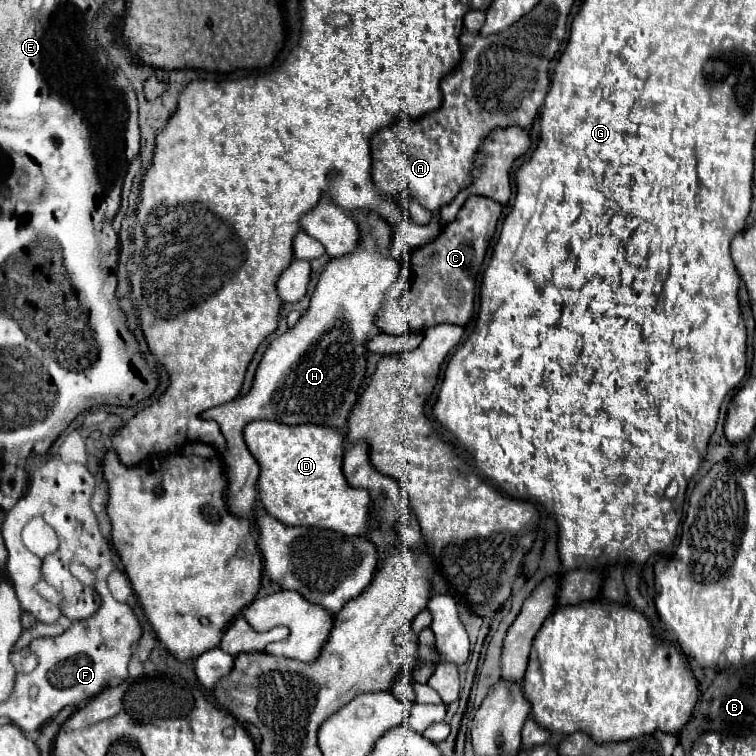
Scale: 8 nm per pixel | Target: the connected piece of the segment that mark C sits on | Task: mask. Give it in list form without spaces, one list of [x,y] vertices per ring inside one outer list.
[[[471,196],[457,218],[427,246],[413,252],[407,270],[409,278],[403,280],[395,294],[387,294],[383,308],[377,316],[377,326],[385,334],[421,332],[435,324],[467,324],[475,308],[475,282],[483,266],[489,242],[495,234],[501,216],[501,204],[485,196]]]

